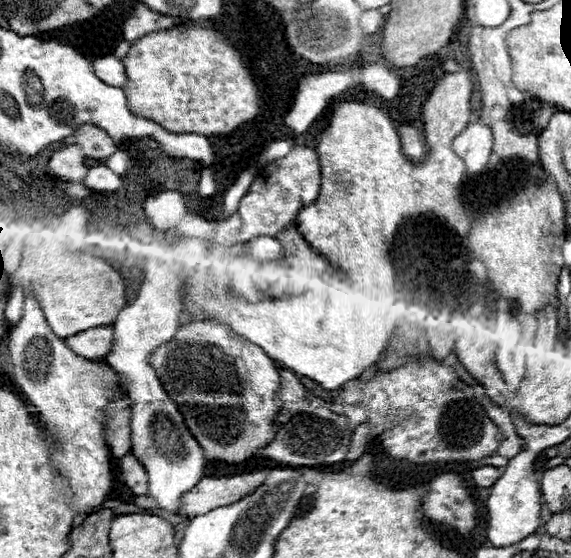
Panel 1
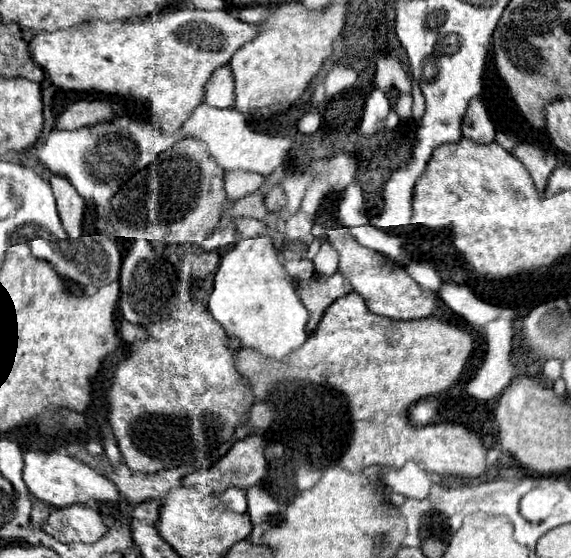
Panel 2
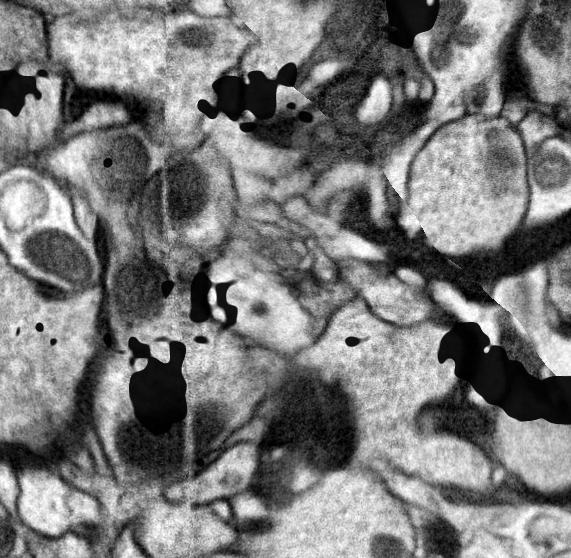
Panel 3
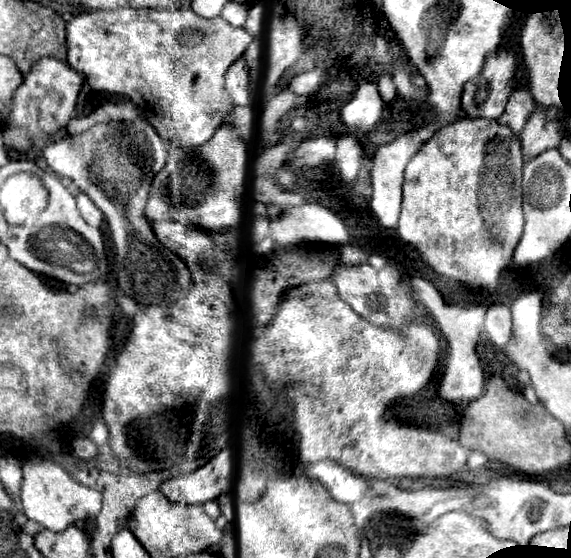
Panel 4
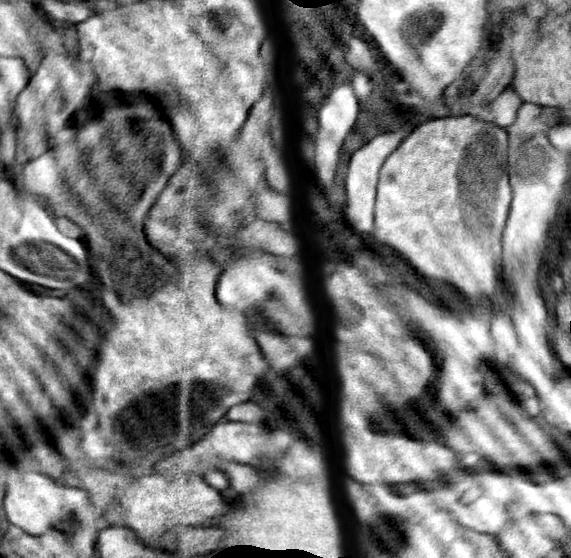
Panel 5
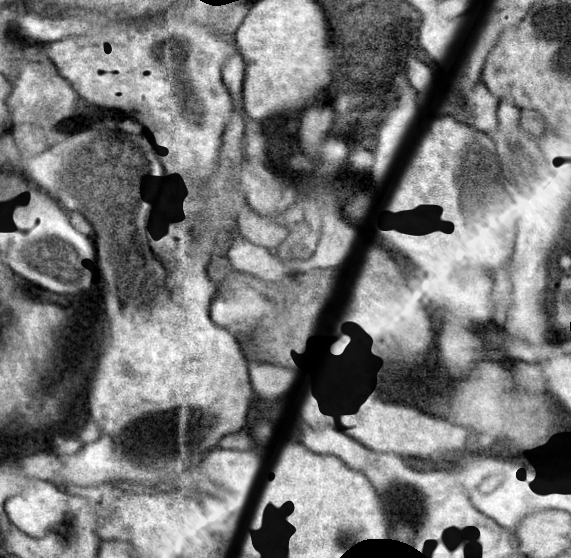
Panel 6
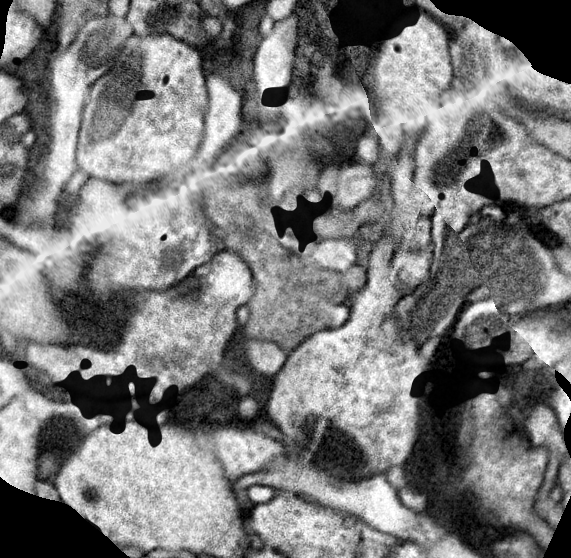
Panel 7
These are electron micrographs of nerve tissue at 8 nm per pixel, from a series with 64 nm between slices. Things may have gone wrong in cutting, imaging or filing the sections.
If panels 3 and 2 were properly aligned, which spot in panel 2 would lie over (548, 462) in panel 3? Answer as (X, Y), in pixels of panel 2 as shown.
(544, 440)

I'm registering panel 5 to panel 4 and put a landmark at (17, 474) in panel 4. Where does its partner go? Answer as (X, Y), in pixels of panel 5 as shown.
(3, 479)

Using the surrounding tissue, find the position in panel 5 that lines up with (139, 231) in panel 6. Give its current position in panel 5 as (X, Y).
(135, 229)

